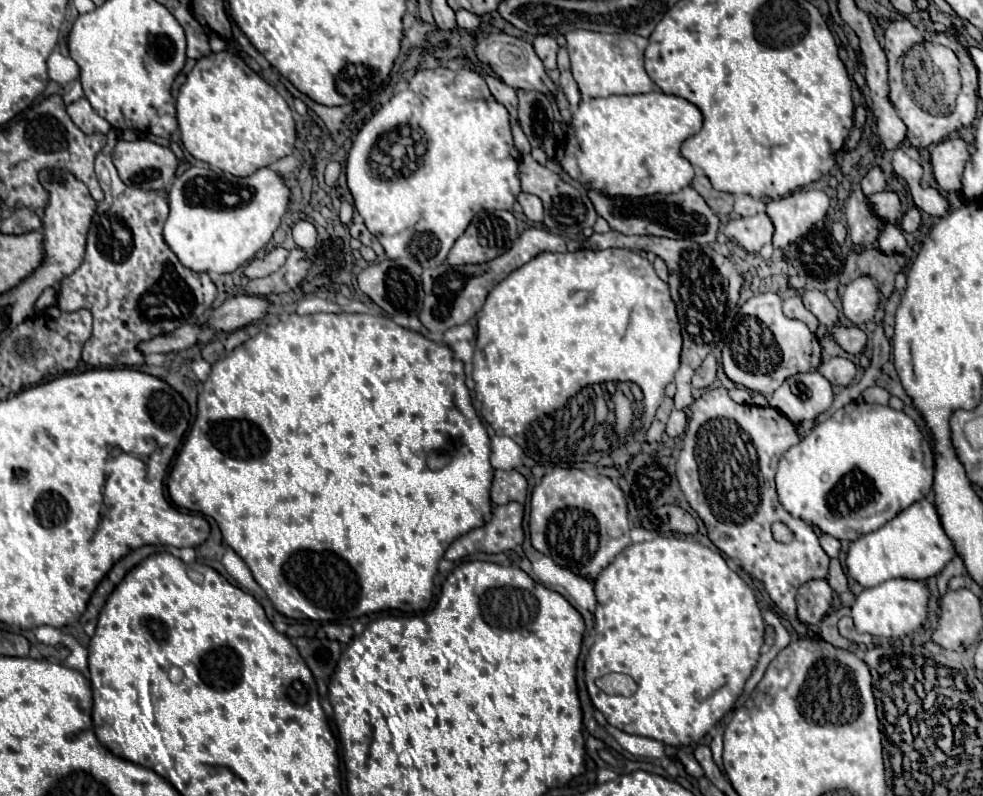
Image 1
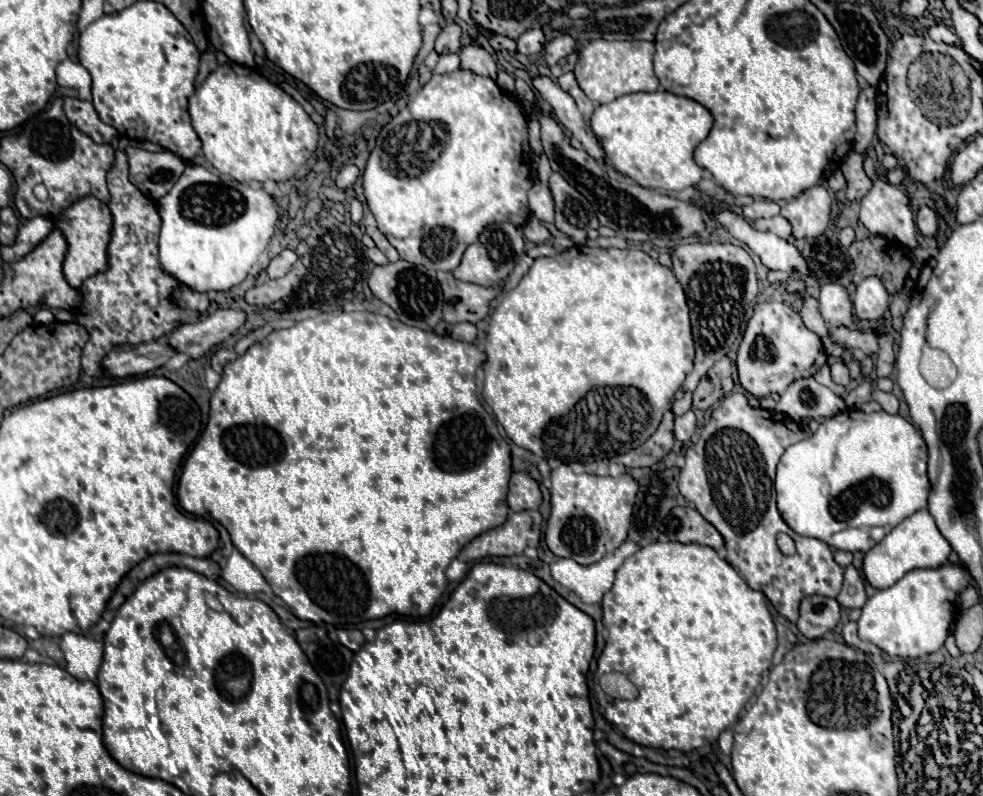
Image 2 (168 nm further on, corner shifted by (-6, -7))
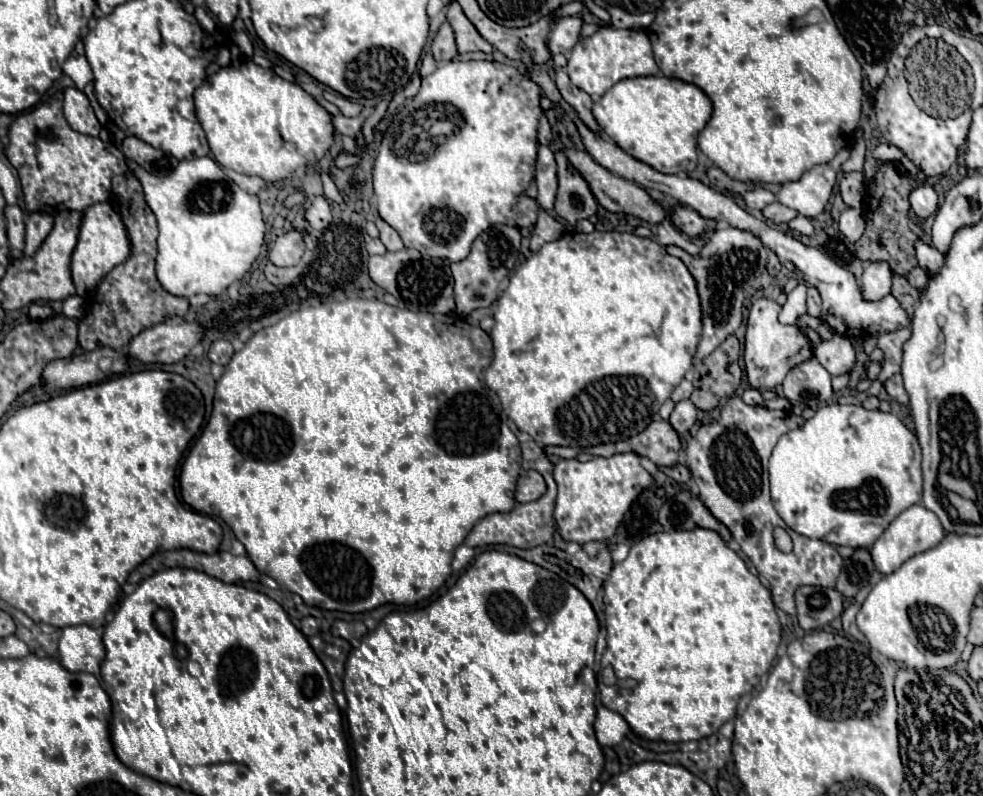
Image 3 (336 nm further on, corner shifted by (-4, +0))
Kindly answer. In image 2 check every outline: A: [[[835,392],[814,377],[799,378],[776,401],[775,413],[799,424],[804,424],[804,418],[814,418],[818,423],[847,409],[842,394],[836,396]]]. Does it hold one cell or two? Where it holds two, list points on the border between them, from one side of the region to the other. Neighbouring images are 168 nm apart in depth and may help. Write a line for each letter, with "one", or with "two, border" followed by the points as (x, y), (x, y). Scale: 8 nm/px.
A: one

